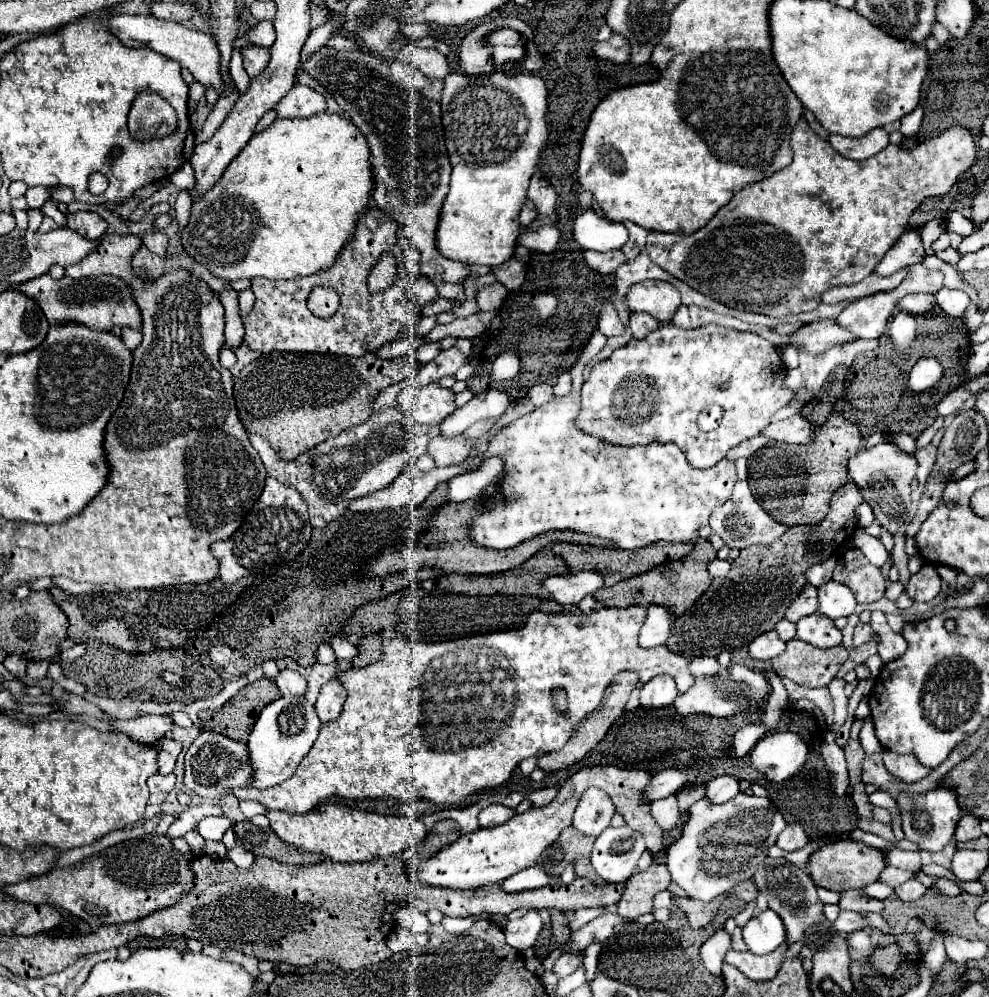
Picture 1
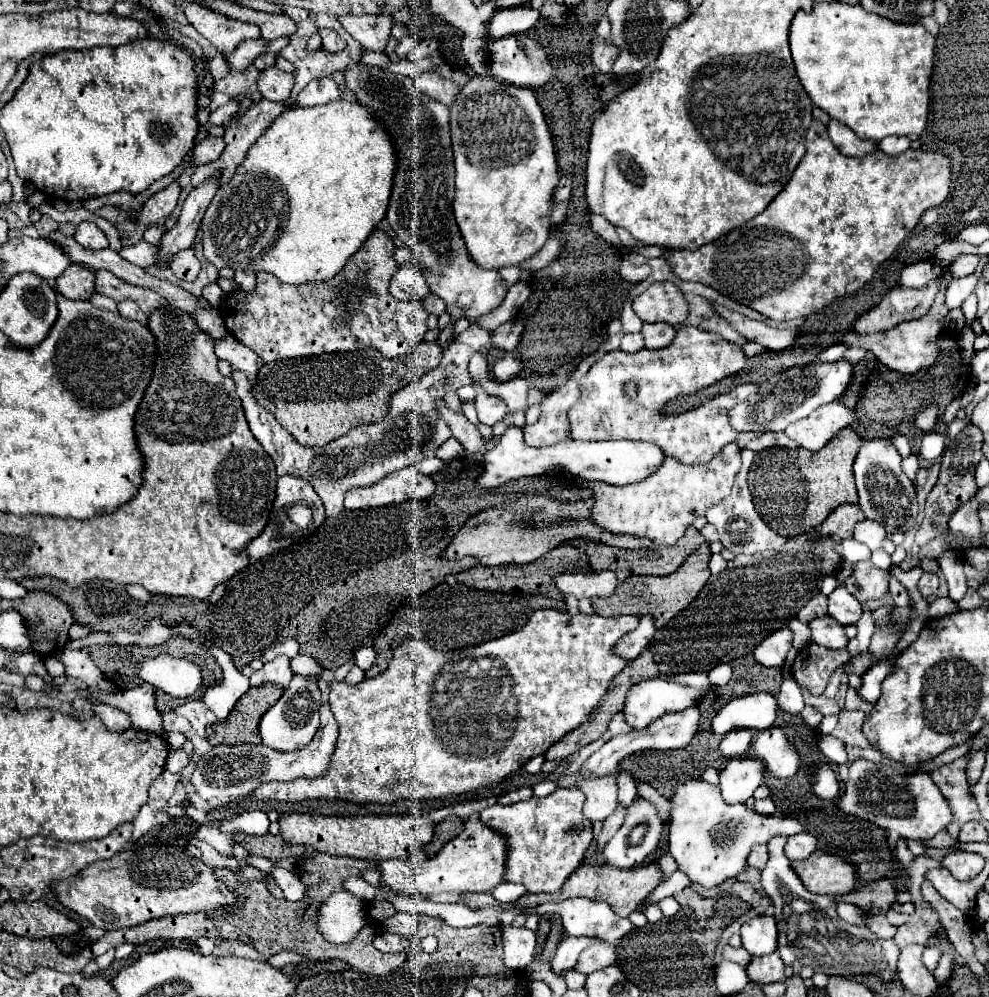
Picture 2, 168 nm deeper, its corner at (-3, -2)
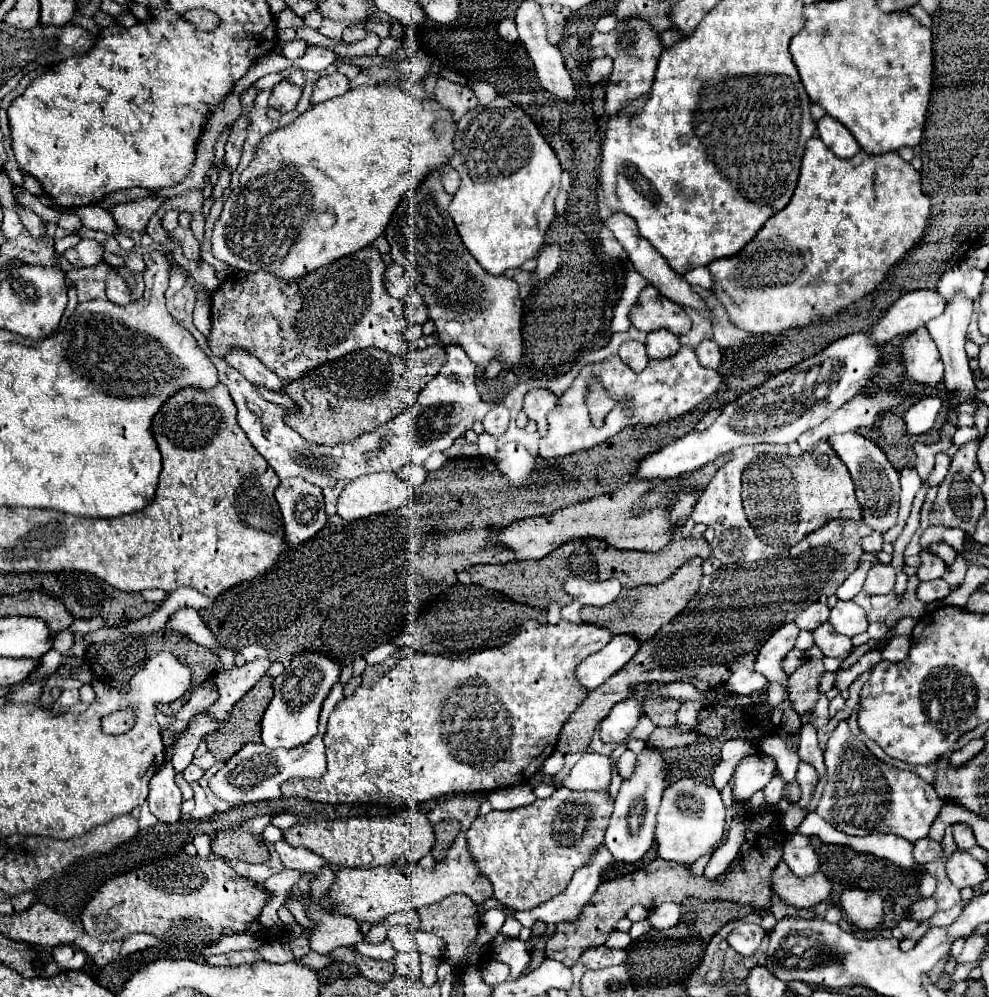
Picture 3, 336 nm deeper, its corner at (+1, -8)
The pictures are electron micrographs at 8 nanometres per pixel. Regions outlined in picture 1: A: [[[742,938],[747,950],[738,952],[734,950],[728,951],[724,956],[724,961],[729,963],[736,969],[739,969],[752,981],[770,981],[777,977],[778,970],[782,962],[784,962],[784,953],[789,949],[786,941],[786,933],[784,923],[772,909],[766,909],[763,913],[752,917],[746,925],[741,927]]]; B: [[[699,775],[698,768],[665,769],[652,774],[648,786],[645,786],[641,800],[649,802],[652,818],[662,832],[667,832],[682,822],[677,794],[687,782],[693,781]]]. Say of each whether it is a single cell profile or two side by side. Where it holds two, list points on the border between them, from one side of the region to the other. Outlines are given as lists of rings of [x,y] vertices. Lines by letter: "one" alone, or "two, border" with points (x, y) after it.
A: two, border (785, 942), (763, 954), (756, 954), (749, 949), (747, 950)
B: two, border (676, 794), (669, 794), (663, 798), (658, 798), (649, 804)

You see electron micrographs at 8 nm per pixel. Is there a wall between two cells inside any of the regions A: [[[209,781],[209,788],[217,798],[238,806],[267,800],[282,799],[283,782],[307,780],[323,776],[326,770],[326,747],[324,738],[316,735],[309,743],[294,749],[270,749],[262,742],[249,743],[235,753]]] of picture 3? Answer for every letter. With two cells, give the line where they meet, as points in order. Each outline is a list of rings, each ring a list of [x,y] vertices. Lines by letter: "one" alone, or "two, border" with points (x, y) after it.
A: one

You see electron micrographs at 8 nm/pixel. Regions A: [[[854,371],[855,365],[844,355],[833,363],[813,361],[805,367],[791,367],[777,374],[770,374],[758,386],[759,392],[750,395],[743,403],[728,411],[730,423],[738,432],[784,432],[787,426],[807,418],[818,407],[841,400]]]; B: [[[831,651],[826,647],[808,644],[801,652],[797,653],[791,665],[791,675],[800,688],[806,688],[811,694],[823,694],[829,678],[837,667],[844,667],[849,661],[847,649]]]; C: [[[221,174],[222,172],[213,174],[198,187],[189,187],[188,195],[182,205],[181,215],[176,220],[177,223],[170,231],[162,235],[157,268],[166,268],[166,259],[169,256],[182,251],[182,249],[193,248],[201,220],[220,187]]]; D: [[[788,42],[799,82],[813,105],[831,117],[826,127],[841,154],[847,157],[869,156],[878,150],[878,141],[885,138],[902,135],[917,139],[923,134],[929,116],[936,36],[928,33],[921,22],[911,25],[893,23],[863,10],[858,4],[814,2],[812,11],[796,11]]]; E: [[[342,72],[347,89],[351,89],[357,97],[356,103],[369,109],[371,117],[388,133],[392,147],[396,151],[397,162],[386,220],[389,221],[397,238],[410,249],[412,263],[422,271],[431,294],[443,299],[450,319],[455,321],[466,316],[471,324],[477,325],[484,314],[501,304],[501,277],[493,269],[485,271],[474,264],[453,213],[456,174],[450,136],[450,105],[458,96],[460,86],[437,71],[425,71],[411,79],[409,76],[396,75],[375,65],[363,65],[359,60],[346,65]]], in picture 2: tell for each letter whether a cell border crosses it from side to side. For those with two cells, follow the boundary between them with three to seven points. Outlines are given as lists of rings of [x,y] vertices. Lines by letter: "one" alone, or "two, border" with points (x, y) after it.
A: one
B: one
C: one
D: two, border (830, 119), (835, 118), (844, 123), (861, 139), (871, 139), (877, 142)
E: two, border (413, 79), (414, 84), (425, 94), (449, 107)

